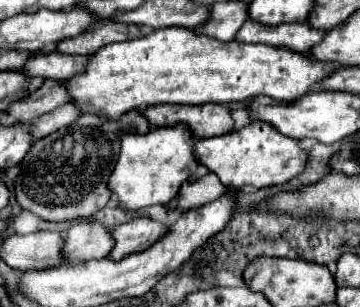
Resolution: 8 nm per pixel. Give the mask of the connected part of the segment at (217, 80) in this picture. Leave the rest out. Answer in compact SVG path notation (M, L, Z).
M166 27L154 29L140 39L110 43L102 51L90 57L86 73L68 79L68 91L74 103L84 111L98 113L108 119L118 119L130 109L144 109L148 105L178 103L178 105L202 105L202 103L236 103L250 101L258 95L268 95L280 101L294 101L306 95L312 87L318 87L326 77L338 69L336 63L324 63L312 55L290 51L288 47L272 47L264 43L240 43L218 41L208 35L200 35L194 29Z

